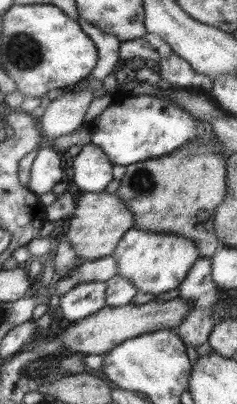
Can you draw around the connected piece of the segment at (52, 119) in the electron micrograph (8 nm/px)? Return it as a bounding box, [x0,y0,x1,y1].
[38,88,94,141]

